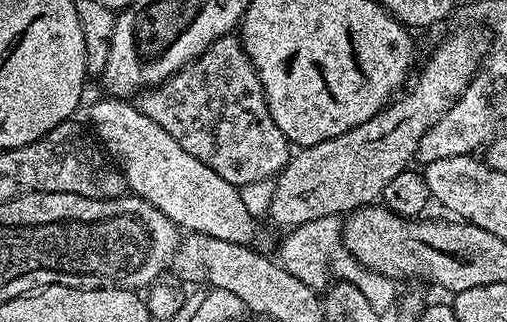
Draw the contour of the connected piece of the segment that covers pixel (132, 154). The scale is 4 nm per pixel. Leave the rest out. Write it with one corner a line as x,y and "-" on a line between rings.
117,98
105,99
98,100
91,106
89,127
106,155
124,174
126,187
133,195
152,202
152,206
156,206
160,214
172,218
172,222
187,233
199,232
205,236
220,238
224,242
247,246
255,243
254,235
258,232
259,221
248,210
248,206
244,206
244,198
235,185
224,182
224,178
220,178
216,170
204,166
200,158
192,158
192,154
188,154
188,150
184,150
184,146
180,146
180,142
176,142
176,138
172,138
168,130
160,130
160,126
156,126
152,118
145,116
137,103

